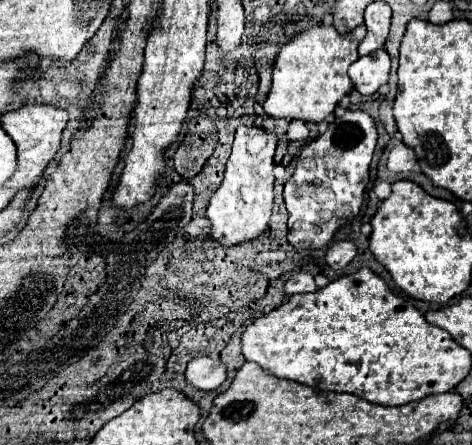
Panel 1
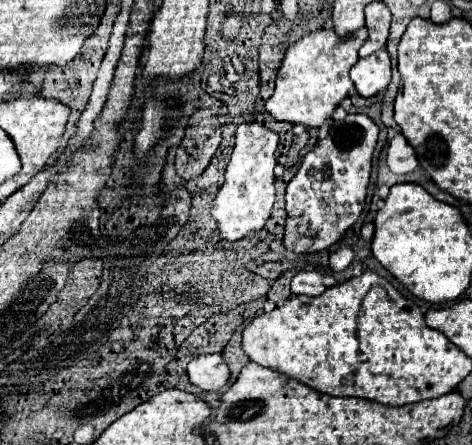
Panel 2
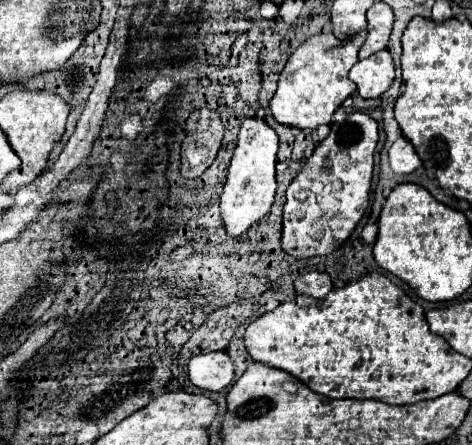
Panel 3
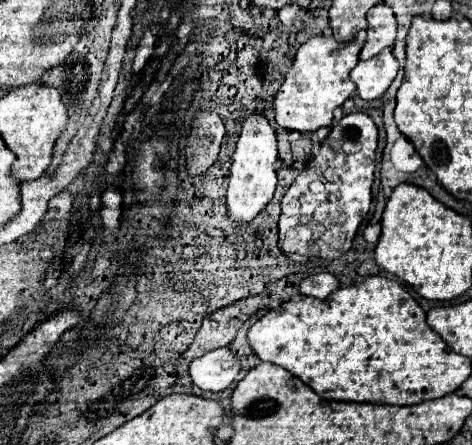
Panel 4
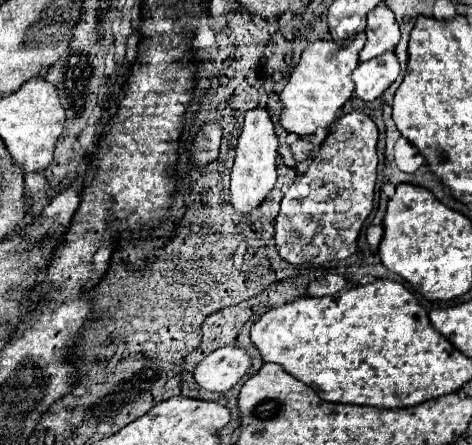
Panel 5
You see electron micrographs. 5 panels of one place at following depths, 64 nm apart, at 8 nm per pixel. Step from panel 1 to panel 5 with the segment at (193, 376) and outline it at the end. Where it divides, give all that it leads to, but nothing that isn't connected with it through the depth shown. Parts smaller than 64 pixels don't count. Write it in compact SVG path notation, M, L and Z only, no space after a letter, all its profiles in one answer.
M224 346L204 356L194 368L194 380L210 392L226 392L248 372L250 362L252 358L244 350Z

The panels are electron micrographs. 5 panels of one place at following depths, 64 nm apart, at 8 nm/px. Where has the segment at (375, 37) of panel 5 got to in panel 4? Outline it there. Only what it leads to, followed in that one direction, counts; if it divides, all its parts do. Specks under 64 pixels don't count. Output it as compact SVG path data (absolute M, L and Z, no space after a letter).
M384 2L376 4L368 12L368 40L360 52L360 60L368 60L390 48L396 38L396 18L390 6Z

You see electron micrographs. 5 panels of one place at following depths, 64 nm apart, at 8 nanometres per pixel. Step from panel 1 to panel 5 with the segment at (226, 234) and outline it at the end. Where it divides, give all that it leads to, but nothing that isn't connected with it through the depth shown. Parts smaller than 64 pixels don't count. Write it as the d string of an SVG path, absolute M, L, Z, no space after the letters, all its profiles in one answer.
M266 108L248 110L244 116L242 134L236 146L236 160L230 174L230 202L236 212L252 214L272 192L276 184L276 158L278 158L278 138Z

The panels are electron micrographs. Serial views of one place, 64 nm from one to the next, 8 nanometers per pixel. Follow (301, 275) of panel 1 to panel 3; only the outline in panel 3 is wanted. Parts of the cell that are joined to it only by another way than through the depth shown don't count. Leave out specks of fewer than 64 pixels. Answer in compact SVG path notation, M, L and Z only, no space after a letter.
M308 272L308 274L302 274L296 278L294 290L296 290L296 294L324 298L332 290L332 282L326 272Z

